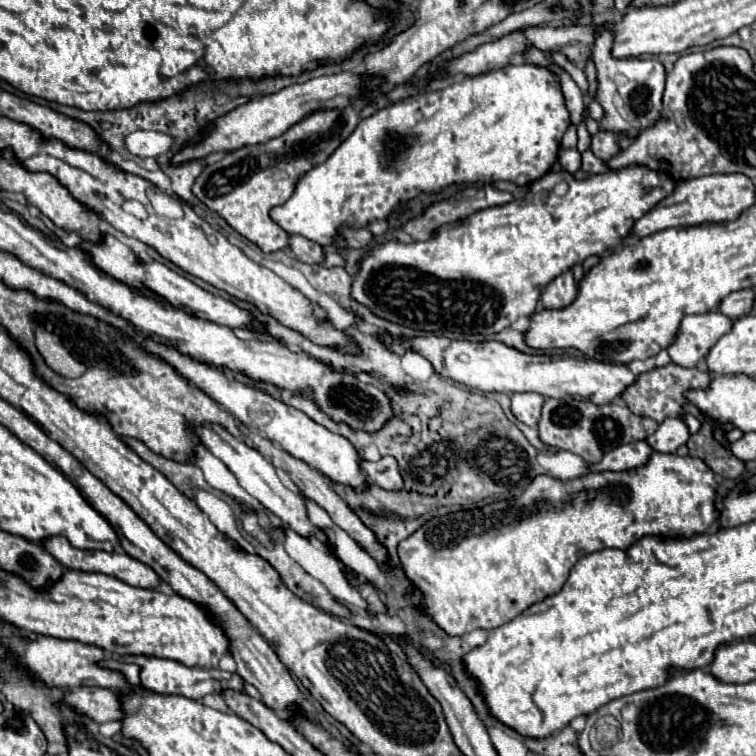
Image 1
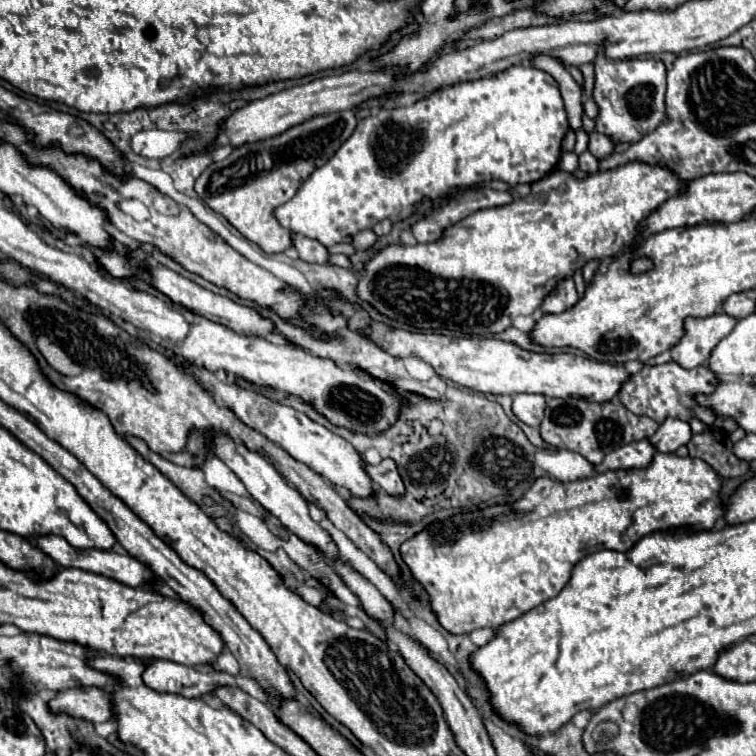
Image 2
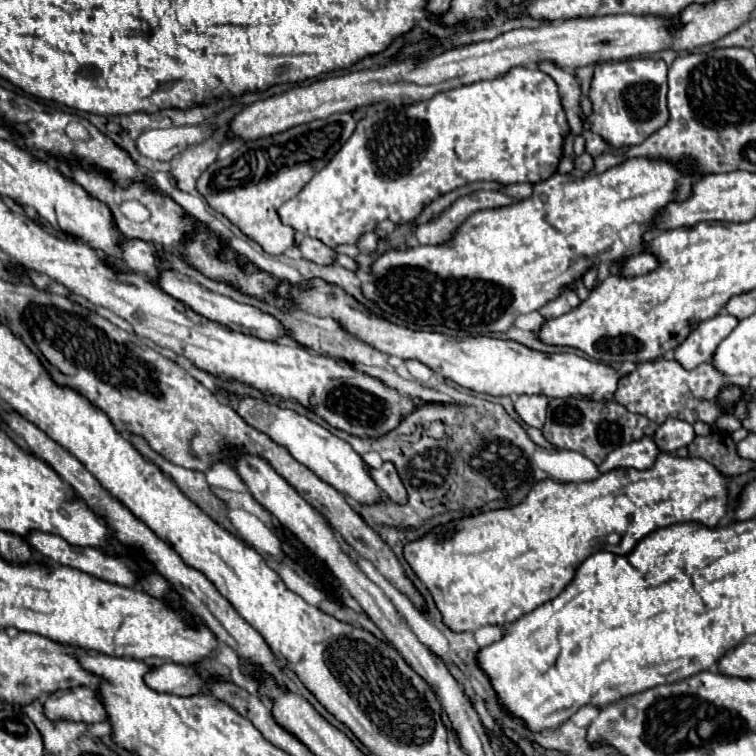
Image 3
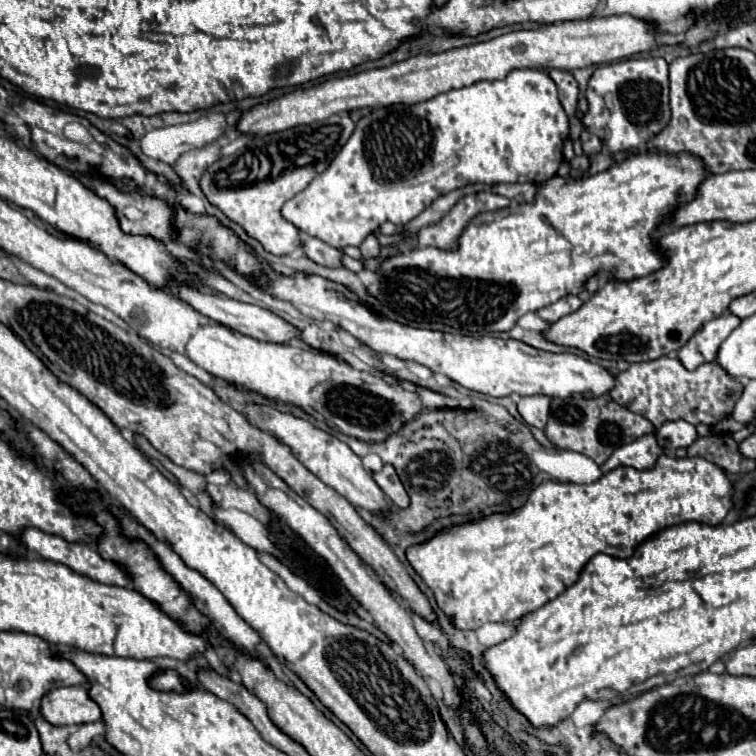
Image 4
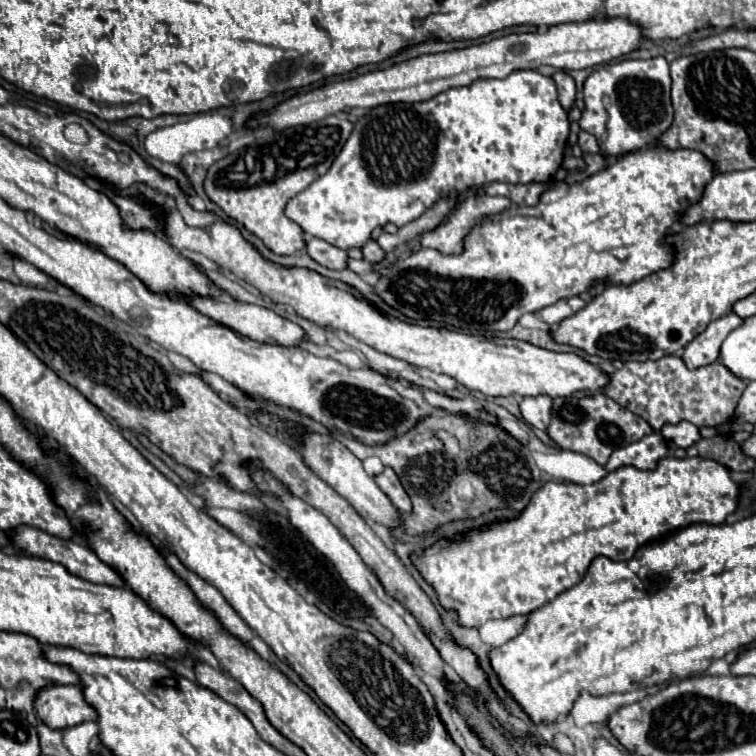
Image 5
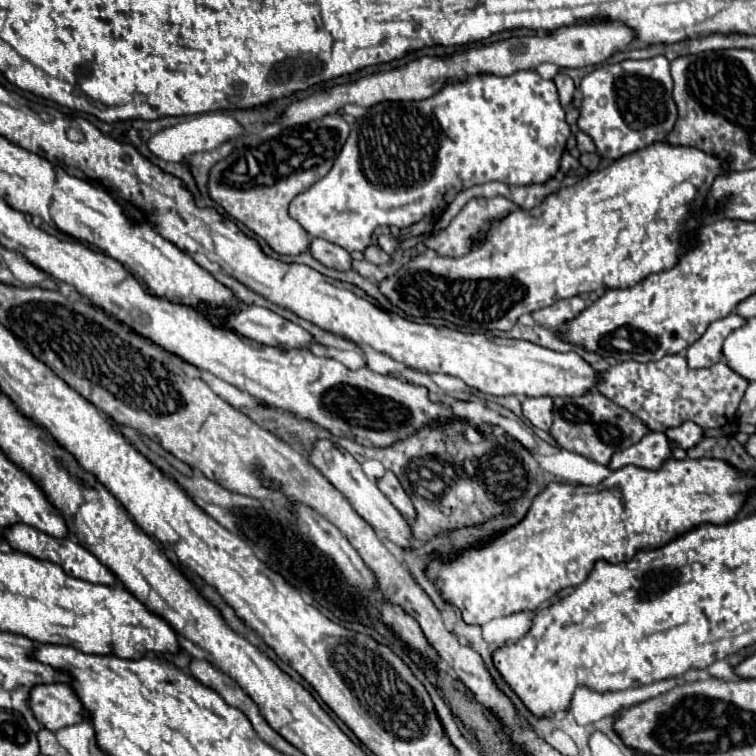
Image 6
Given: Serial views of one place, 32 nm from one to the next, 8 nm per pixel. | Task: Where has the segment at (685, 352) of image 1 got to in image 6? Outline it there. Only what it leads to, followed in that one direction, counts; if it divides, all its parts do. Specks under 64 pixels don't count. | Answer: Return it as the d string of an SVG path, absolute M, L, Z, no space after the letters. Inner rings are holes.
M736 312L712 322L708 326L706 334L686 350L686 358L688 358L690 368L708 368L708 366L720 362L724 356L720 352L720 348L722 348L726 336L730 332L734 332L736 328L742 328L744 324L746 324L746 320L742 316L738 316Z

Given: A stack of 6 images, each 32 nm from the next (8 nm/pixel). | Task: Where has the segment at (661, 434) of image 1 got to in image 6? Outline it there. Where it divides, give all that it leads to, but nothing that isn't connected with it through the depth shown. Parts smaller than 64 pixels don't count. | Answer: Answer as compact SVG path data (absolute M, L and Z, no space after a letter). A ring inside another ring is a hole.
M684 422L682 426L678 428L670 428L666 430L666 436L670 440L672 446L678 446L678 448L692 448L696 446L702 438L704 438L704 430L698 426L698 424L692 424L692 422Z

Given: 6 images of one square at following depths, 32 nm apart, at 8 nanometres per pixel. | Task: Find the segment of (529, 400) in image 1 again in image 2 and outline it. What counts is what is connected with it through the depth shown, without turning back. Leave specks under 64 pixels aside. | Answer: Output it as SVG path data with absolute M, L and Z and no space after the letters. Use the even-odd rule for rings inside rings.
M516 394L514 396L514 404L512 410L514 414L528 426L540 426L542 418L544 418L544 404L546 398L544 396L536 396L536 394Z

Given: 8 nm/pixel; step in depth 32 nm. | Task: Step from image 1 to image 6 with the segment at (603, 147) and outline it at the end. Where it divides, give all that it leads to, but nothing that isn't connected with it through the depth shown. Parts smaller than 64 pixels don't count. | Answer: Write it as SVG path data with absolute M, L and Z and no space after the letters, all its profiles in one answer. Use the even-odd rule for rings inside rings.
M576 132L576 146L580 152L596 152L596 146L592 142L590 136L586 136L584 132Z

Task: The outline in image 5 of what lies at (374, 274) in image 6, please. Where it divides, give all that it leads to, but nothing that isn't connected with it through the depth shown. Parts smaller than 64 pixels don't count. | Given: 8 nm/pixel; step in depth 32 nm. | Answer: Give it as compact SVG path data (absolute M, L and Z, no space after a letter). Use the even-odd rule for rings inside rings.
M348 260L348 268L354 270L356 274L368 274L368 272L376 272L378 274L378 270L374 270L374 266L368 264L366 260Z

